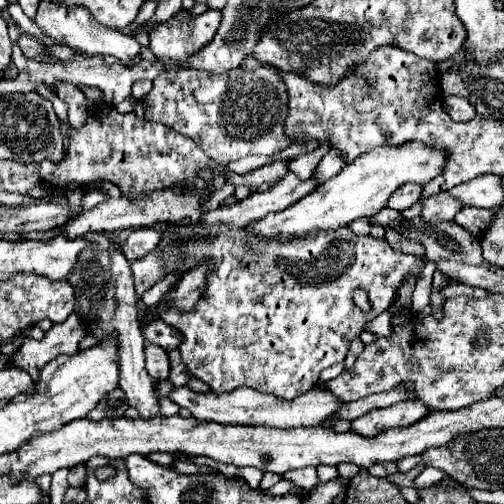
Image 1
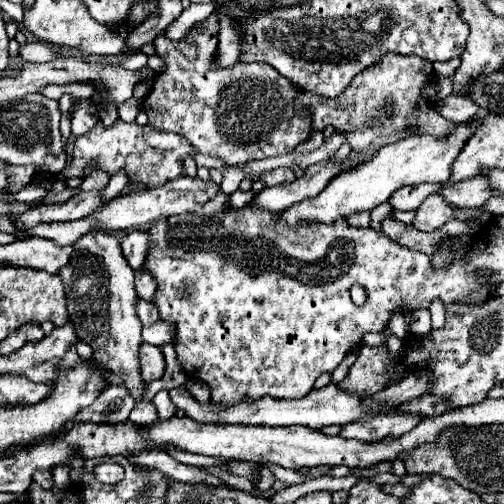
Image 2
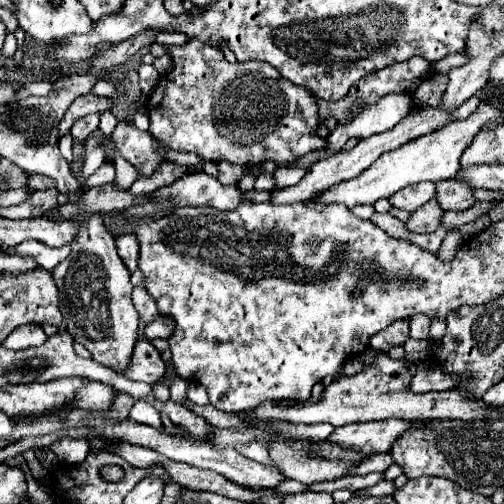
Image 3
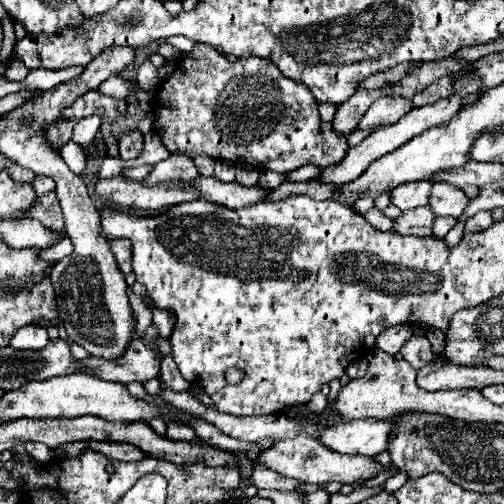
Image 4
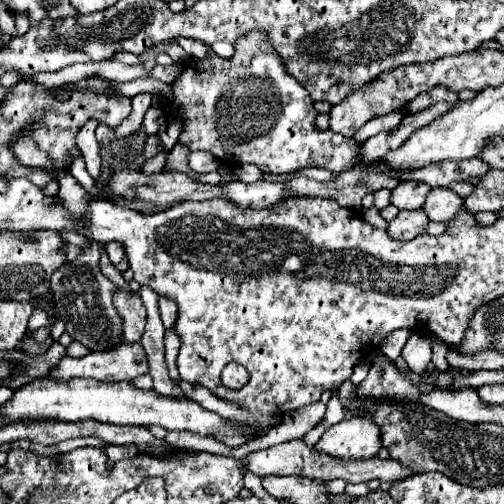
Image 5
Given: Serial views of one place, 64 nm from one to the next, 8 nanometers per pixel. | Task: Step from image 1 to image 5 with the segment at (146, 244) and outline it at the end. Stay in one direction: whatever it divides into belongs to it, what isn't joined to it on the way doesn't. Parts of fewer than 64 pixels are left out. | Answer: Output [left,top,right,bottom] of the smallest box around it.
[106,242,128,272]

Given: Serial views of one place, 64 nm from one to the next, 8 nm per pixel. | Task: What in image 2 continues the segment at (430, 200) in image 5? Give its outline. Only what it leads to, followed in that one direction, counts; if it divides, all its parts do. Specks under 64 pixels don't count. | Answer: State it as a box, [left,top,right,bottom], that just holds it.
[440,176,492,208]

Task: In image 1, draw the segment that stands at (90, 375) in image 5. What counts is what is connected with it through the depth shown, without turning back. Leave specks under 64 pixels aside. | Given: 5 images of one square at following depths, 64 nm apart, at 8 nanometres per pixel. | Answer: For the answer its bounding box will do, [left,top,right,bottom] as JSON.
[144,344,170,380]

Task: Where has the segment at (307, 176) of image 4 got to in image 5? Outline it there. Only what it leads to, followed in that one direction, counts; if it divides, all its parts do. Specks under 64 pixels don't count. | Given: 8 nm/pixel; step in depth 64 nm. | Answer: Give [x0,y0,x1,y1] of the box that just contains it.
[298,168,334,182]

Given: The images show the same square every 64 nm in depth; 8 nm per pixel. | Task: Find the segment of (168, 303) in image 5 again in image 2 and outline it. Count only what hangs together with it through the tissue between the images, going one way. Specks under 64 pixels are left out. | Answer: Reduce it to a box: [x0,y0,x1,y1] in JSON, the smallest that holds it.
[142,320,176,346]

